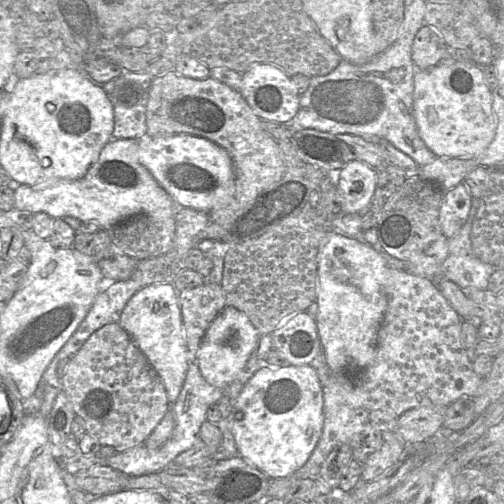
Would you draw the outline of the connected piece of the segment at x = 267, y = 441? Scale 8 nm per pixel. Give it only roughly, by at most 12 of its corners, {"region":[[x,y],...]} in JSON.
{"region":[[311,365],[262,366],[235,399],[238,454],[294,477],[324,425]]}

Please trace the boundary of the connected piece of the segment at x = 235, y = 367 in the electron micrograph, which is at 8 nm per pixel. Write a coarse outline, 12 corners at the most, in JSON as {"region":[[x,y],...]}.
{"region":[[226,305],[197,351],[204,379],[227,387],[259,336]]}

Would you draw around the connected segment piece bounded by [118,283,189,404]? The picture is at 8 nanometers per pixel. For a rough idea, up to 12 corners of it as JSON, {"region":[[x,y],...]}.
{"region":[[140,288],[118,324],[163,381],[169,402],[189,366],[178,291]]}

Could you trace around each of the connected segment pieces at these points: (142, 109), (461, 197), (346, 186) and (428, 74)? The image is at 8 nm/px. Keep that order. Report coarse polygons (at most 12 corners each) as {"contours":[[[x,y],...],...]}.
{"contours":[[[123,70],[103,89],[113,139],[146,134],[148,72]],[[462,182],[444,191],[439,220],[453,237],[466,223],[473,197]],[[350,161],[338,172],[343,212],[363,215],[376,169]],[[471,61],[414,75],[414,116],[438,158],[483,153],[497,129]]]}

